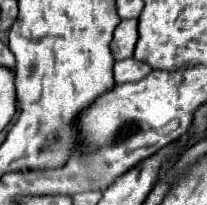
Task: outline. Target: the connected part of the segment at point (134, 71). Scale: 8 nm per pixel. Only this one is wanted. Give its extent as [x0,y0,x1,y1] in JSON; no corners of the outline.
[113,57,151,85]

